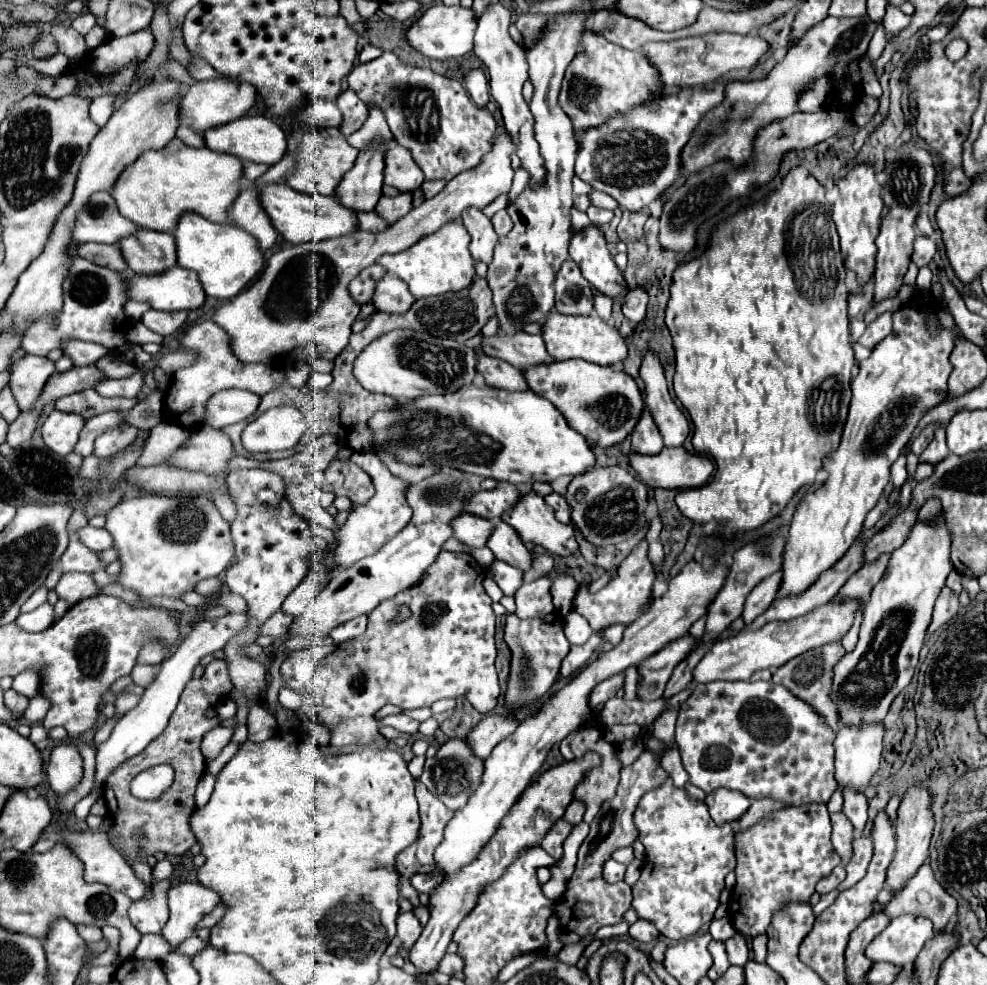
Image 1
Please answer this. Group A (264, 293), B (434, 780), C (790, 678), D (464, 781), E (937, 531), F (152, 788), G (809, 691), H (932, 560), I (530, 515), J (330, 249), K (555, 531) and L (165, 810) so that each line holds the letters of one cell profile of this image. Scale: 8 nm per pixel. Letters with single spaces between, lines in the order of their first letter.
A J
B D
C G
E H
F
I K
L

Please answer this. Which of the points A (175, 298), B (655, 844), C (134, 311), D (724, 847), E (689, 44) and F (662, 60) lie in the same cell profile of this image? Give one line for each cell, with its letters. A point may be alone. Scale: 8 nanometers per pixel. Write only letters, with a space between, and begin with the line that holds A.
A
B D
C
E F

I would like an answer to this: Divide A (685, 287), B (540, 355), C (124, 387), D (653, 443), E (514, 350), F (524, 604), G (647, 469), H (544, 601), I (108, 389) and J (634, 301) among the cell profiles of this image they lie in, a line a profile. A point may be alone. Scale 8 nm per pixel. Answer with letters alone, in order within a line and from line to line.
A
B E
C I
D
F H
G
J

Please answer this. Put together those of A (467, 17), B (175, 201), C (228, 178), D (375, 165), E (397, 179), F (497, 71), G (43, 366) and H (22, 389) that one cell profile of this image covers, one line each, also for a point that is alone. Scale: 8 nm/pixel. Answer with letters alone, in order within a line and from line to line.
A
B C
D
E
F
G H

